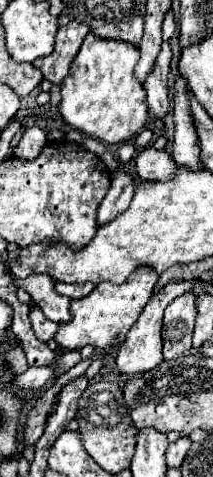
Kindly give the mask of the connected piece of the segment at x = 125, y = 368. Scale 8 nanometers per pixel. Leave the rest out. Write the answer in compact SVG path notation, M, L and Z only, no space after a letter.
M171 281L169 285L161 287L161 291L157 295L151 297L151 301L145 305L143 313L139 315L137 323L131 327L131 331L127 331L125 341L119 345L115 365L121 373L125 373L125 375L143 375L143 373L153 371L155 367L159 367L159 363L163 361L163 355L161 355L161 319L163 319L163 311L175 297L191 291L193 285L195 285L195 281Z

